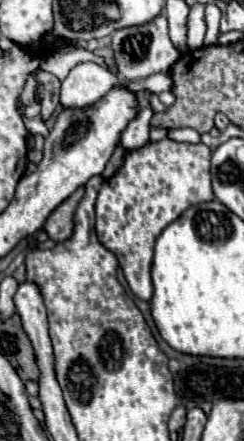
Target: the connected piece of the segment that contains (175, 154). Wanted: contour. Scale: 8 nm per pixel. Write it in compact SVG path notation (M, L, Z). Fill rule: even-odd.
M170 138L130 150L122 168L108 178L96 198L96 236L120 262L132 292L150 302L154 288L150 280L152 248L160 232L186 208L214 198L210 184L210 148L202 142L180 144Z

